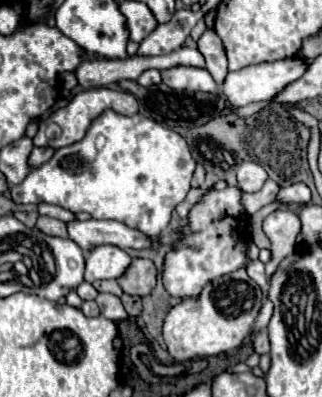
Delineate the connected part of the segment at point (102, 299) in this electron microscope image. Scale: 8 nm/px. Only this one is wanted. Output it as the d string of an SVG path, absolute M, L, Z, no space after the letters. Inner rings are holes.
M99 293L96 303L100 308L100 313L109 320L128 320L131 317L125 311L119 297L112 294Z

